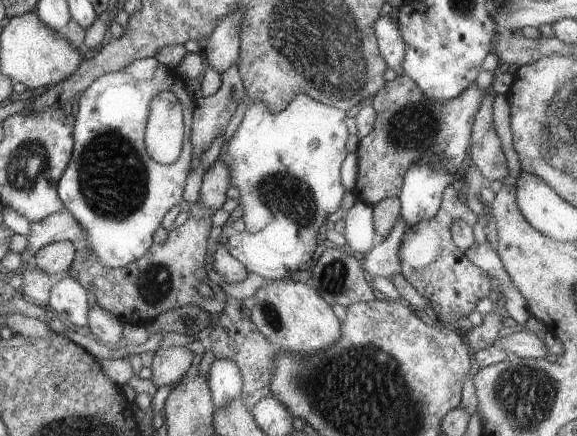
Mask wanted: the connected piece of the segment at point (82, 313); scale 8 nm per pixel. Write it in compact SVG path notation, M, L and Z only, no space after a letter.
M66 276L50 291L46 308L59 313L59 320L85 327L88 323L89 299L86 289L74 277Z

